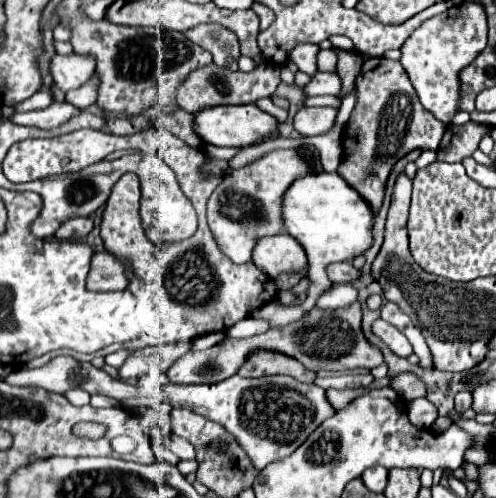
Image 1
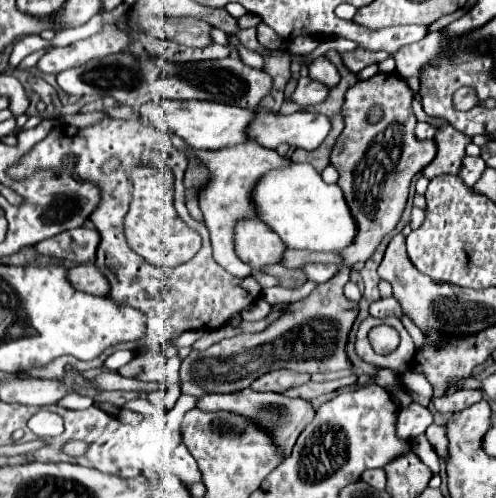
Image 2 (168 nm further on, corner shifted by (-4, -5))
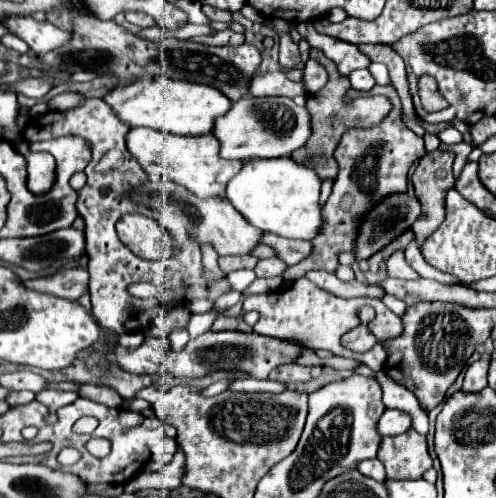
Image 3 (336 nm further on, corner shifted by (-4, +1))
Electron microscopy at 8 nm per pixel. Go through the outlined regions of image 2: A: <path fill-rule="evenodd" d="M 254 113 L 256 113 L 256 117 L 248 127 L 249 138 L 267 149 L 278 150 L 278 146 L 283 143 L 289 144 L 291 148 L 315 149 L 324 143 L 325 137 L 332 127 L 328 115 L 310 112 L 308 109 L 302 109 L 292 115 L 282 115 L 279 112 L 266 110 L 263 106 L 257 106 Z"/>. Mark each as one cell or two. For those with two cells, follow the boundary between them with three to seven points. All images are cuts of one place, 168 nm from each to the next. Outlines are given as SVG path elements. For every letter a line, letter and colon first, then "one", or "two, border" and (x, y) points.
A: one

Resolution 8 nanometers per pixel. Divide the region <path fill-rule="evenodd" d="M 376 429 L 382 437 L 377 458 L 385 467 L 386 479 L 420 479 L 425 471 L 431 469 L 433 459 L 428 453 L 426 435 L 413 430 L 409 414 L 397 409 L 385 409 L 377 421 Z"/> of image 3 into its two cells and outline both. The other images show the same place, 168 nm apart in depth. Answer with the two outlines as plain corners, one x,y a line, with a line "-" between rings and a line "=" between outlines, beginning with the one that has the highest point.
385,409
377,421
377,433
381,437
396,436
409,431
412,420
409,414
397,409
=
410,428
401,435
382,437
377,458
383,463
386,479
420,479
433,466
426,435

